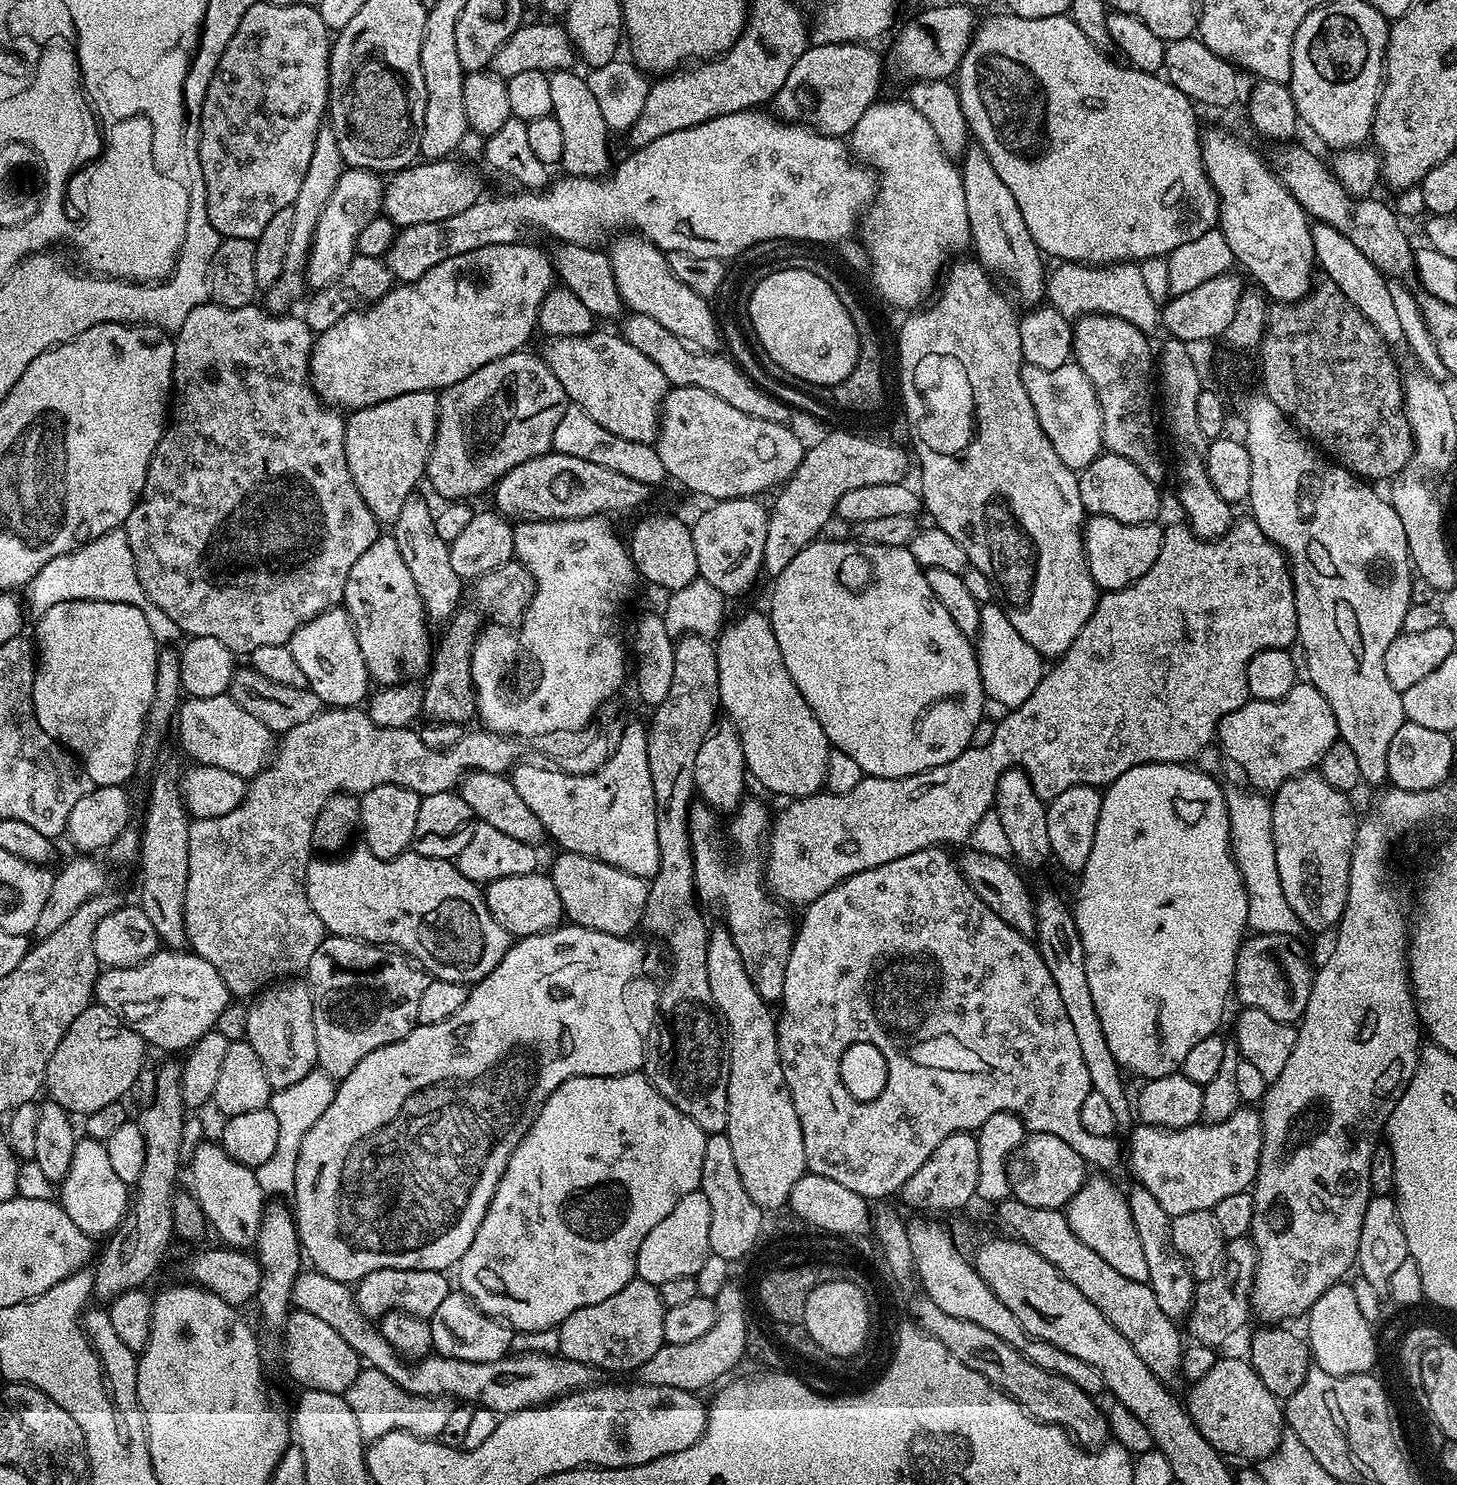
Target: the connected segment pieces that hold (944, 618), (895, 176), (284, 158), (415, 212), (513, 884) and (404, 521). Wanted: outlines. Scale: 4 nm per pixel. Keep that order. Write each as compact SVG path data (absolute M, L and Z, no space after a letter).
M817 538L806 545L802 554L790 561L790 566L782 570L782 574L774 577L776 584L772 588L772 612L770 619L774 638L778 638L778 650L782 650L782 662L786 662L786 670L790 670L790 678L794 678L794 686L806 698L806 706L818 718L818 726L826 734L829 745L842 754L850 754L858 766L862 766L865 776L878 778L906 778L910 774L918 774L930 770L934 766L942 766L958 754L965 752L971 742L971 734L975 732L980 720L985 718L984 704L986 697L982 678L976 661L976 650L973 641L950 618L950 613L938 598L934 598L934 590L930 590L930 582L926 582L924 569L914 562L914 554L910 550L898 546L880 546L866 544L859 539L824 540Z
M900 98L900 100L888 100L885 104L883 102L877 102L869 106L866 114L862 114L862 118L858 118L858 126L854 126L854 130L850 134L850 151L857 161L863 162L869 169L874 170L874 172L876 168L877 174L880 175L880 189L877 192L875 189L874 199L867 205L866 211L863 213L862 219L858 224L859 239L862 241L865 250L869 252L869 260L872 263L870 279L872 278L873 282L876 283L877 290L894 307L908 308L907 310L919 309L929 299L933 289L937 287L938 281L942 276L942 269L949 263L950 257L953 255L951 252L955 248L967 249L970 244L970 222L966 218L966 194L962 190L960 168L957 165L952 165L955 164L953 157L947 156L942 150L942 146L938 142L938 134L934 134L934 126L930 126L930 122L926 122L926 118L918 110L914 110L914 106L904 98Z
M257 2L246 10L242 22L238 22L238 30L234 30L234 38L230 38L230 46L226 46L226 54L222 54L222 62L218 62L218 70L214 78L210 78L210 90L206 90L206 98L202 102L200 115L200 145L198 154L202 162L202 178L206 186L206 214L210 214L210 226L218 230L223 238L246 238L255 241L266 230L266 222L278 214L278 210L286 210L292 206L294 198L298 198L298 189L306 179L306 169L310 167L310 158L314 154L314 142L318 138L318 130L325 123L328 110L328 53L330 51L330 29L322 22L319 7L308 4L290 2L286 6L270 6L266 2Z
M450 158L417 162L395 173L389 179L392 181L384 184L383 215L401 229L418 226L422 222L442 222L474 206L482 196L480 184L462 165L453 162Z
M537 870L530 874L498 878L490 881L483 889L484 901L490 914L494 914L494 922L498 922L498 926L502 926L502 930L506 930L514 938L549 932L551 928L561 927L565 919L562 900L554 890L551 875L544 873L543 876L542 872Z
M413 494L403 503L396 523L391 525L390 535L402 554L402 562L406 562L406 567L410 570L410 578L414 578L414 586L418 586L418 594L422 598L429 621L447 622L461 603L459 600L462 581L450 567L449 541L442 539L438 534L434 508L426 501L419 500L418 496Z

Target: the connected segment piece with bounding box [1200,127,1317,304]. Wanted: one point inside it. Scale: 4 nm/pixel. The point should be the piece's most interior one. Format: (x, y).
(1269, 232)

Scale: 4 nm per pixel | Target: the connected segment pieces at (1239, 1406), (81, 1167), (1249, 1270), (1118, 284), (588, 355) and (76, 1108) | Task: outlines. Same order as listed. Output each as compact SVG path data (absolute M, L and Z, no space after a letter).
M1228 1356L1225 1360L1224 1357L1217 1359L1216 1364L1210 1366L1210 1374L1195 1381L1189 1388L1192 1389L1188 1392L1186 1407L1190 1418L1194 1426L1198 1426L1202 1438L1206 1438L1206 1442L1210 1442L1210 1446L1214 1446L1217 1452L1228 1458L1241 1456L1244 1462L1263 1462L1276 1453L1286 1435L1282 1404L1274 1394L1270 1394L1270 1390L1266 1390L1266 1386L1262 1386L1262 1378L1258 1378L1247 1359L1239 1360L1236 1356Z
M87 1138L77 1139L70 1170L66 1174L66 1178L59 1181L58 1184L58 1203L61 1208L66 1210L66 1214L70 1214L74 1226L78 1226L78 1230L82 1230L87 1236L93 1238L107 1237L115 1232L116 1227L124 1221L124 1215L128 1213L130 1203L130 1188L129 1185L122 1182L122 1178L118 1178L118 1174L114 1174L114 1169L110 1167L110 1154L101 1141Z
M1251 1235L1227 1241L1222 1263L1209 1280L1199 1281L1192 1311L1186 1317L1188 1332L1197 1344L1219 1349L1244 1323L1252 1312L1252 1276L1256 1273L1256 1248Z
M1060 262L1047 273L1046 300L1069 318L1099 314L1117 316L1152 334L1158 328L1158 303L1150 298L1139 263L1121 262L1111 266L1089 266L1083 262Z
M593 330L586 336L554 336L543 341L542 359L548 363L550 370L562 382L562 390L566 390L569 401L584 411L598 426L610 430L610 434L618 434L618 438L626 438L630 442L652 444L660 427L660 406L668 393L669 382L635 346L630 346L623 335L612 332Z
M95 1002L88 1005L74 1022L62 1034L62 1042L58 1042L58 1050L50 1058L48 1075L46 1077L46 1092L49 1092L51 1103L62 1106L70 1114L83 1118L94 1110L102 1110L102 1106L110 1106L123 1101L131 1093L136 1079L140 1076L144 1064L144 1048L146 1042L136 1033L135 1027L119 1020L110 1010Z

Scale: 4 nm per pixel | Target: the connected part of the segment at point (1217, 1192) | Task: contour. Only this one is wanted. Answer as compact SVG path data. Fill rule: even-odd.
M1242 1106L1230 1118L1217 1124L1201 1122L1189 1128L1155 1128L1149 1124L1140 1124L1131 1129L1132 1141L1128 1144L1128 1160L1132 1163L1135 1183L1150 1190L1158 1198L1158 1206L1169 1214L1211 1210L1222 1198L1251 1189L1256 1183L1256 1171L1262 1150L1262 1122L1259 1111L1252 1106Z

